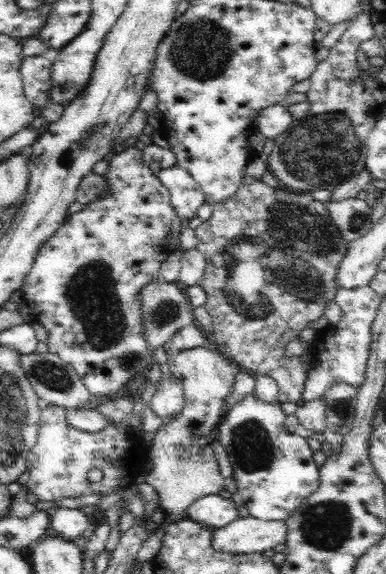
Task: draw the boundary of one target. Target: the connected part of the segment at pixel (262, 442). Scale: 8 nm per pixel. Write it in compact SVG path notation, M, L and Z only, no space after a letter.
M249 394L249 396L245 396L245 400L243 400L243 402L239 402L237 406L233 406L233 410L229 412L229 414L227 414L227 418L225 418L225 424L220 426L220 442L223 445L231 468L233 469L231 478L235 479L239 496L241 496L243 504L245 504L245 508L247 508L249 511L249 515L262 521L285 520L285 518L287 518L287 516L289 516L293 510L297 510L297 506L299 506L301 502L307 498L307 496L311 495L318 488L318 471L320 467L316 465L316 462L313 459L314 454L311 449L309 449L306 439L292 435L289 431L287 431L287 429L285 429L285 427L283 427L286 415L281 411L281 405L282 404L278 401L275 402L275 404L260 402L259 400L256 400L255 394Z

